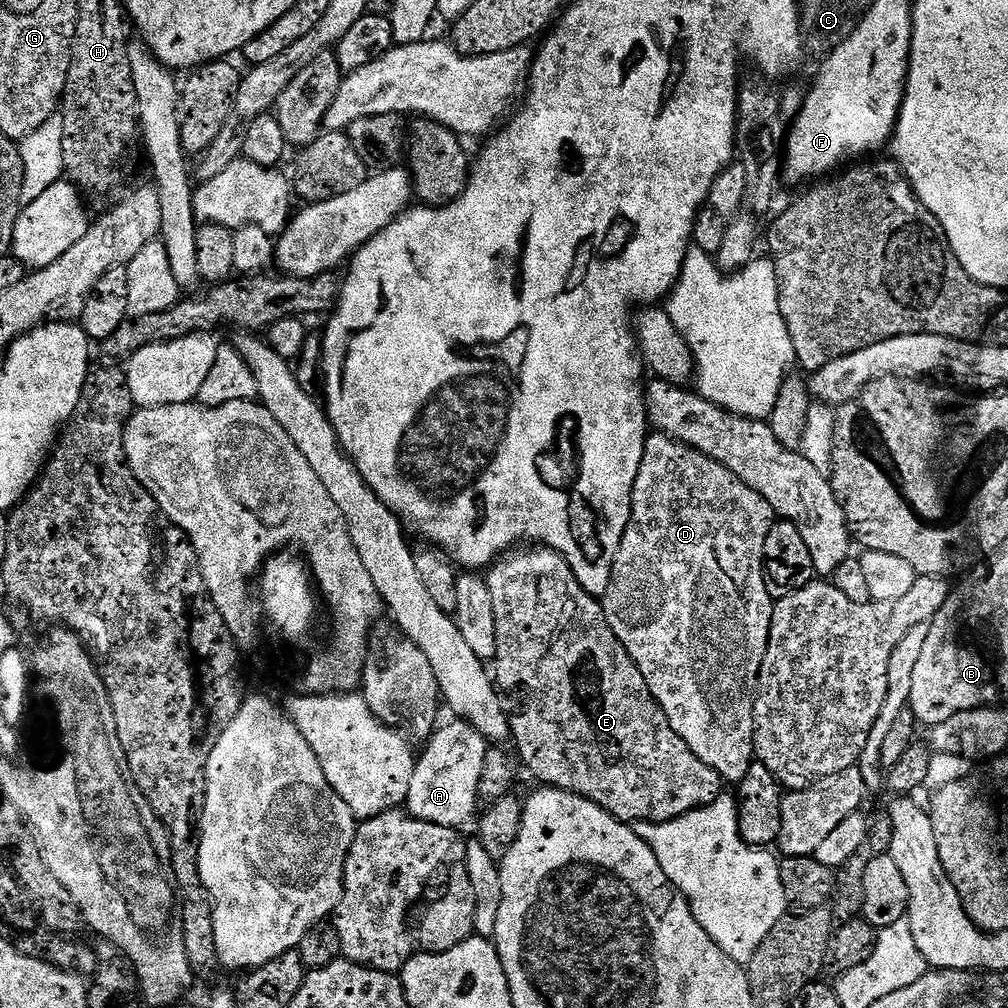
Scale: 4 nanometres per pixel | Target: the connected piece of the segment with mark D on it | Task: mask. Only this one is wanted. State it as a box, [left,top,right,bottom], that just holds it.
[602,435,777,782]

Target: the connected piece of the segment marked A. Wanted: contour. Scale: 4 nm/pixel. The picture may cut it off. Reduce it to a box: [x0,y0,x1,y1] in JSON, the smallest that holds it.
[406,718,490,830]

